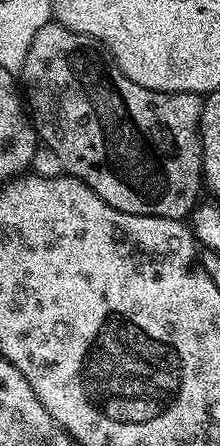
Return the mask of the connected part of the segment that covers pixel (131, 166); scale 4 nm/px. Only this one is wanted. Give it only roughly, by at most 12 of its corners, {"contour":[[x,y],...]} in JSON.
{"contour":[[45,23],[19,72],[38,140],[128,215],[203,191],[203,99],[135,85]]}

